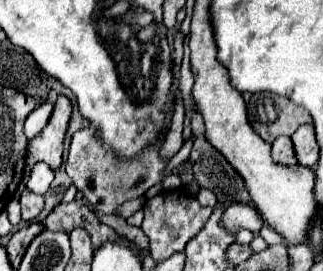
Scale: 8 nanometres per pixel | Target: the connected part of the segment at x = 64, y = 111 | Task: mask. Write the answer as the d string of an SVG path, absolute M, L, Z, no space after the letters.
M61 95L55 103L55 109L53 109L53 115L51 115L47 127L37 137L33 137L29 141L29 149L27 149L27 157L25 157L25 171L23 171L19 191L25 187L25 181L29 179L29 173L35 163L43 161L53 171L59 169L61 153L63 153L63 139L65 139L65 131L69 125L69 117L71 117L71 101Z

